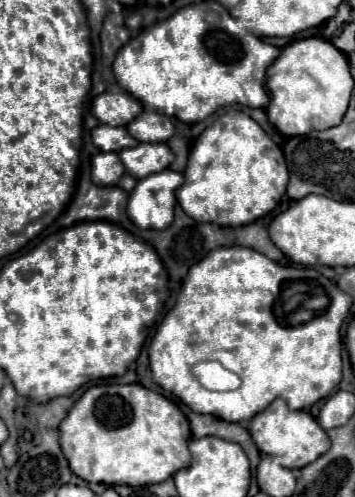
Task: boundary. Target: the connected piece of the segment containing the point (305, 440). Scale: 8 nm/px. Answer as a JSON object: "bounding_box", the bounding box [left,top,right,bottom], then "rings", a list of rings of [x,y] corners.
{"bounding_box":[250,399,330,469],"rings":[[[284,399],[272,401],[262,413],[258,413],[250,421],[250,435],[262,453],[266,453],[270,457],[286,457],[284,467],[288,467],[288,469],[306,467],[308,463],[316,461],[322,453],[326,453],[330,447],[330,439],[328,439],[326,431],[318,425],[318,421],[306,411],[288,409]]]}

